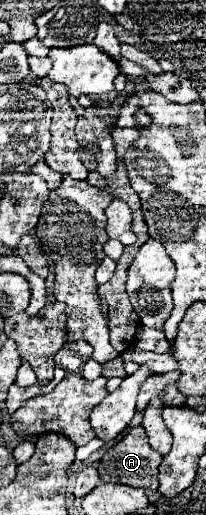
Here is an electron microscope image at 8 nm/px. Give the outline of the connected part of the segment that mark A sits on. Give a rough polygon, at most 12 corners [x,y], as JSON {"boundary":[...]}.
{"boundary":[[135,425],[97,463],[107,483],[157,493],[161,455]]}

